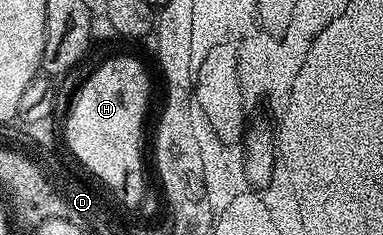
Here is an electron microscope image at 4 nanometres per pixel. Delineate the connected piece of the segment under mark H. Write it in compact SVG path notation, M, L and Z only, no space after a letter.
M112 56L85 78L64 120L62 138L72 140L69 150L85 159L97 174L103 174L106 183L112 184L121 198L138 198L146 181L138 175L138 170L146 163L144 119L148 116L148 91L151 88L142 61L132 56Z

